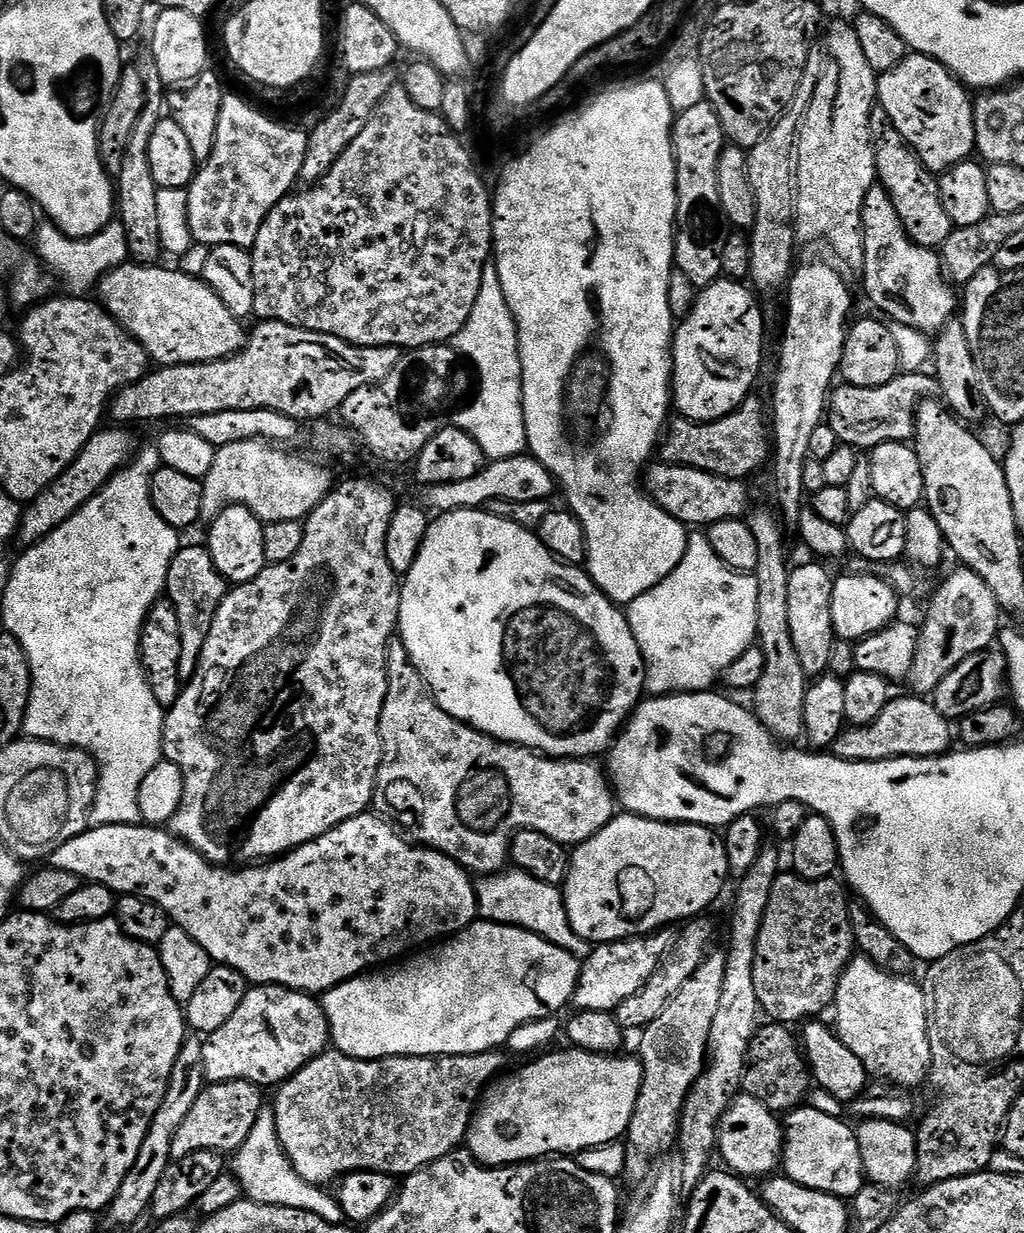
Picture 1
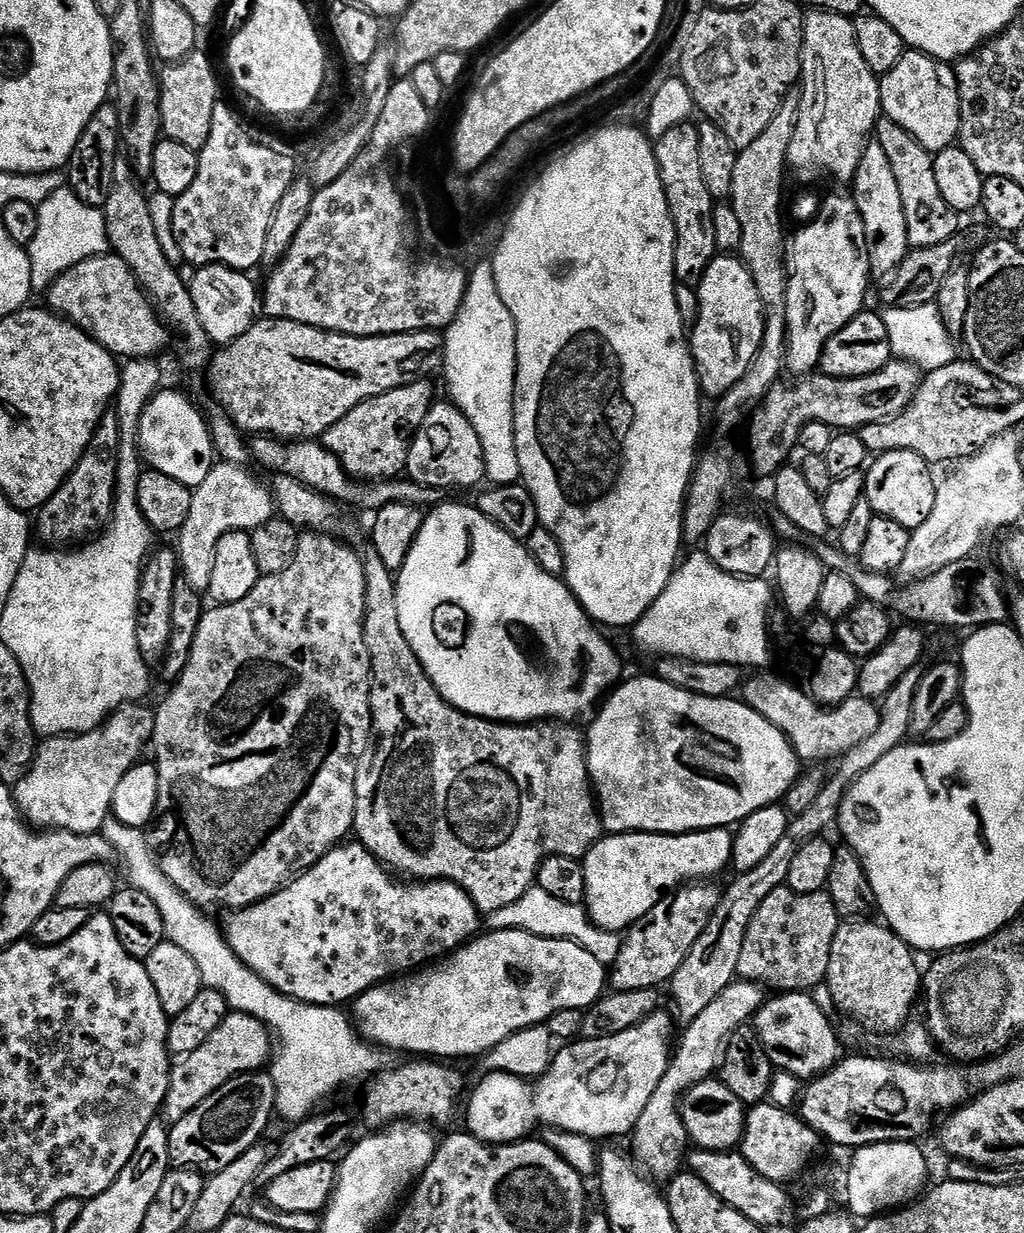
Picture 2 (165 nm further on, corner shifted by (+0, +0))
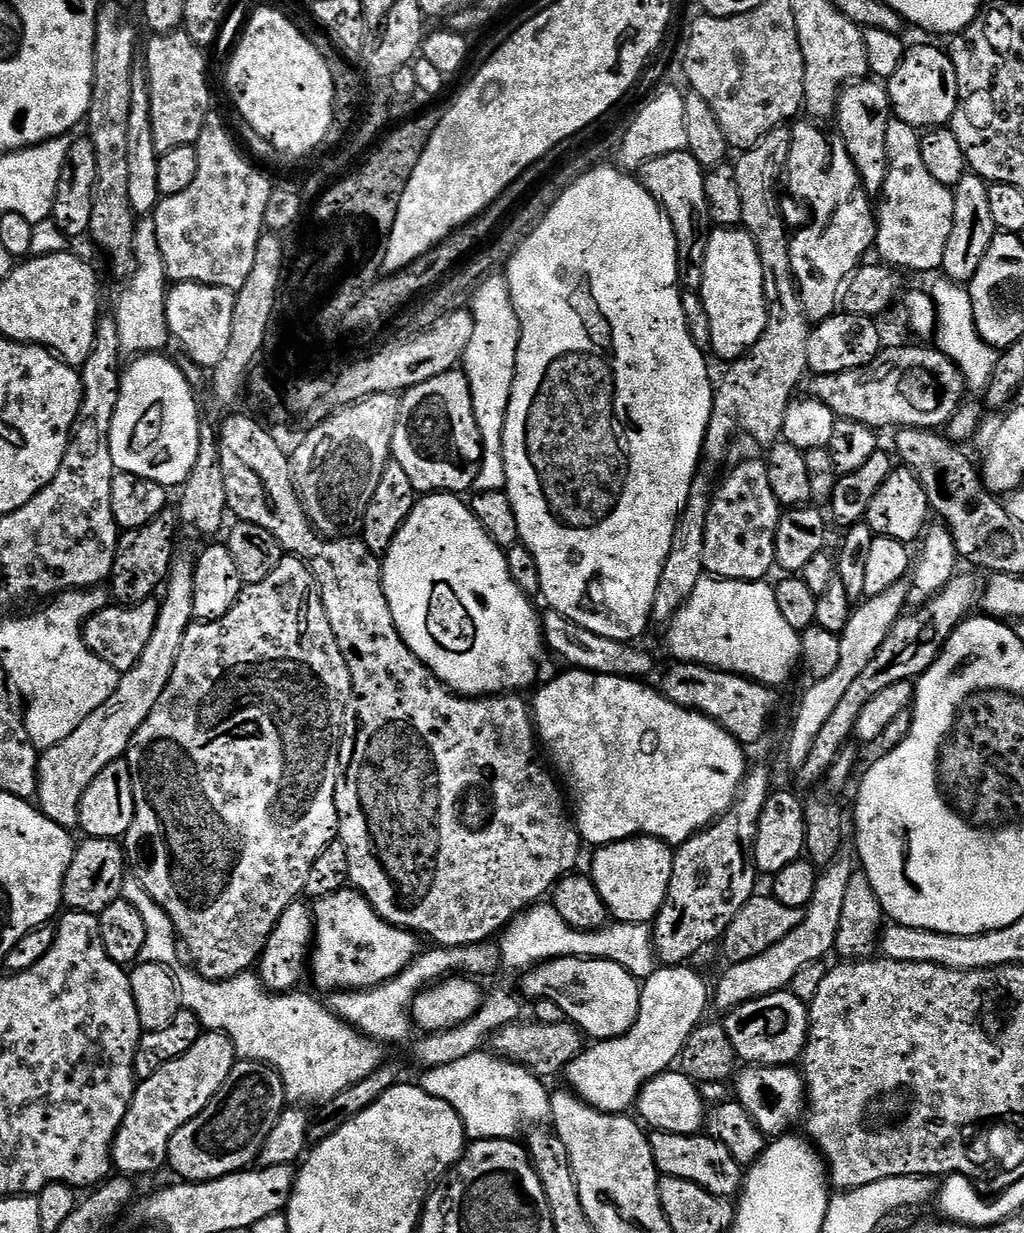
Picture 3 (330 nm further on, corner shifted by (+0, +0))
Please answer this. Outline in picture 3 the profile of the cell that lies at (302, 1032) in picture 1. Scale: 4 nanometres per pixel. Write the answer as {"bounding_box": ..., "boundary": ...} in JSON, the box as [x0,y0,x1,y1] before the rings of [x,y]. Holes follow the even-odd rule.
{"bounding_box":[112,1031,237,1178],"boundary":[[[205,1031],[182,1058],[166,1062],[158,1074],[140,1080],[130,1110],[126,1110],[126,1118],[112,1143],[115,1171],[128,1178],[137,1178],[148,1176],[160,1167],[163,1169],[168,1162],[168,1147],[174,1134],[178,1134],[178,1130],[182,1130],[182,1126],[193,1120],[211,1102],[214,1094],[218,1094],[222,1082],[230,1078],[230,1070],[237,1059],[236,1048],[226,1034]]]}

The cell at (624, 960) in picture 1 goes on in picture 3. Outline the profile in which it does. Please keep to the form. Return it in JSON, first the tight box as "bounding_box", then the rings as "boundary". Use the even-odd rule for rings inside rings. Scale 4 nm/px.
{"bounding_box":[651,764,773,965],"boundary":[[[756,764],[752,768],[751,765],[745,771],[736,801],[725,810],[724,815],[675,849],[668,897],[651,925],[652,938],[656,941],[656,955],[661,965],[687,965],[688,959],[698,955],[707,944],[712,944],[715,940],[717,943],[730,926],[730,922],[734,922],[734,914],[738,914],[738,910],[742,910],[742,906],[746,906],[746,902],[757,895],[758,873],[756,865],[752,863],[752,844],[756,840],[758,818],[762,818],[762,806],[766,806],[773,788],[772,776],[768,773],[767,766]]]}

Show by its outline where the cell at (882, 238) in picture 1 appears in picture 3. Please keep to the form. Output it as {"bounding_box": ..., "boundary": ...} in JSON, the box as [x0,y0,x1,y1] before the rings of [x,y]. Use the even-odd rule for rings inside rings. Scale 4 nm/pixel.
{"bounding_box":[834,82,894,198],"boundary":[[[853,82],[841,92],[836,102],[834,121],[838,134],[854,162],[854,170],[858,170],[861,189],[869,197],[876,198],[883,193],[886,182],[888,159],[886,158],[886,126],[894,119],[892,103],[888,97],[888,89],[883,83]]]}

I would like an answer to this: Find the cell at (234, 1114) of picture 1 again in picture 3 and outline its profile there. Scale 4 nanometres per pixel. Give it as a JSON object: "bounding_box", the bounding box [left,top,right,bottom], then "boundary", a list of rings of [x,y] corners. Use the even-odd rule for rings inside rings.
{"bounding_box":[167,1059,286,1182],"boundary":[[[237,1059],[236,1065],[230,1070],[230,1078],[222,1082],[218,1094],[208,1103],[198,1115],[174,1138],[168,1147],[167,1167],[177,1172],[179,1179],[184,1182],[203,1182],[205,1180],[217,1180],[228,1176],[232,1172],[242,1172],[251,1169],[259,1161],[260,1151],[270,1138],[270,1130],[280,1121],[280,1116],[286,1107],[284,1095],[284,1083],[278,1073],[268,1064],[259,1064],[253,1060]]]}

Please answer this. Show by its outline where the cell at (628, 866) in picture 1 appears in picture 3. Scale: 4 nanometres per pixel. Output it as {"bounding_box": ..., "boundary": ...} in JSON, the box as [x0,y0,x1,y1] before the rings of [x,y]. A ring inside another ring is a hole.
{"bounding_box":[590,836,673,924],"boundary":[[[638,836],[597,847],[595,852],[590,875],[609,913],[622,924],[648,924],[655,921],[668,897],[673,849],[652,836]]]}

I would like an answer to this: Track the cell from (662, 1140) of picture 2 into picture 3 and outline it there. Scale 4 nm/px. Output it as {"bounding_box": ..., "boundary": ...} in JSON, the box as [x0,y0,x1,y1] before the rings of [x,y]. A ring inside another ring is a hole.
{"bounding_box":[712,845,856,1014],"boundary":[[[841,845],[835,859],[828,862],[825,868],[817,875],[812,898],[804,911],[804,918],[790,932],[786,938],[775,943],[770,950],[756,955],[746,962],[731,964],[721,976],[712,990],[712,1004],[722,1014],[726,1014],[738,1005],[752,1001],[754,998],[764,997],[787,989],[798,971],[806,965],[819,963],[825,959],[824,955],[834,950],[834,944],[840,923],[842,905],[851,874],[856,870],[854,850],[851,845]]]}

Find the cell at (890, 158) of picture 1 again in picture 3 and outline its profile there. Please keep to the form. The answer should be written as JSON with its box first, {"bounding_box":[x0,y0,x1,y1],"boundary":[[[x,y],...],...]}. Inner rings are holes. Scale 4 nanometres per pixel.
{"bounding_box":[875,118,954,273],"boundary":[[[894,118],[886,126],[888,169],[875,213],[875,255],[880,255],[877,257],[885,265],[905,273],[943,269],[946,242],[950,242],[950,230],[954,226],[954,191],[930,175],[926,162],[922,162],[920,138],[917,128],[901,120]]]}

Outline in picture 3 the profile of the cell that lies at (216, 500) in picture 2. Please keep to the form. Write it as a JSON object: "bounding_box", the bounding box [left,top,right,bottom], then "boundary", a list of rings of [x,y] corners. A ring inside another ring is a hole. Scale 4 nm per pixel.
{"bounding_box":[35,554,194,830],"boundary":[[[180,554],[173,559],[172,568],[168,571],[166,591],[160,600],[158,622],[150,642],[146,642],[146,650],[142,650],[142,658],[129,672],[121,675],[114,694],[110,694],[110,698],[106,698],[106,702],[102,702],[94,714],[87,716],[82,726],[70,734],[70,738],[58,742],[58,746],[43,749],[35,799],[44,816],[58,822],[58,826],[69,830],[80,828],[80,803],[90,782],[94,782],[94,778],[98,778],[106,766],[127,753],[138,726],[150,718],[158,698],[162,698],[162,690],[166,690],[170,674],[174,674],[174,662],[178,662],[182,638],[194,623],[193,567],[191,555]]]}

